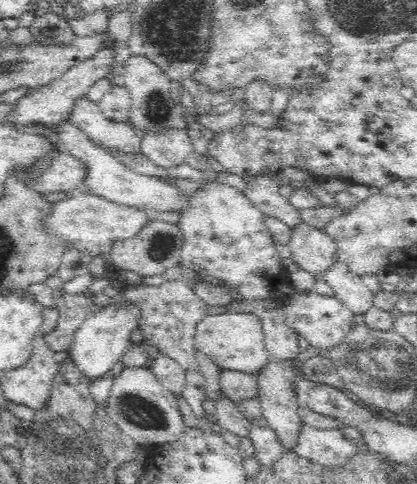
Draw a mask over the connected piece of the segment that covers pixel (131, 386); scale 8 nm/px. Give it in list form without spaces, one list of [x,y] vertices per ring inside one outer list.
[[[148,366],[124,367],[114,379],[106,407],[115,424],[137,444],[173,443],[188,430],[182,421],[178,395],[168,390]]]

